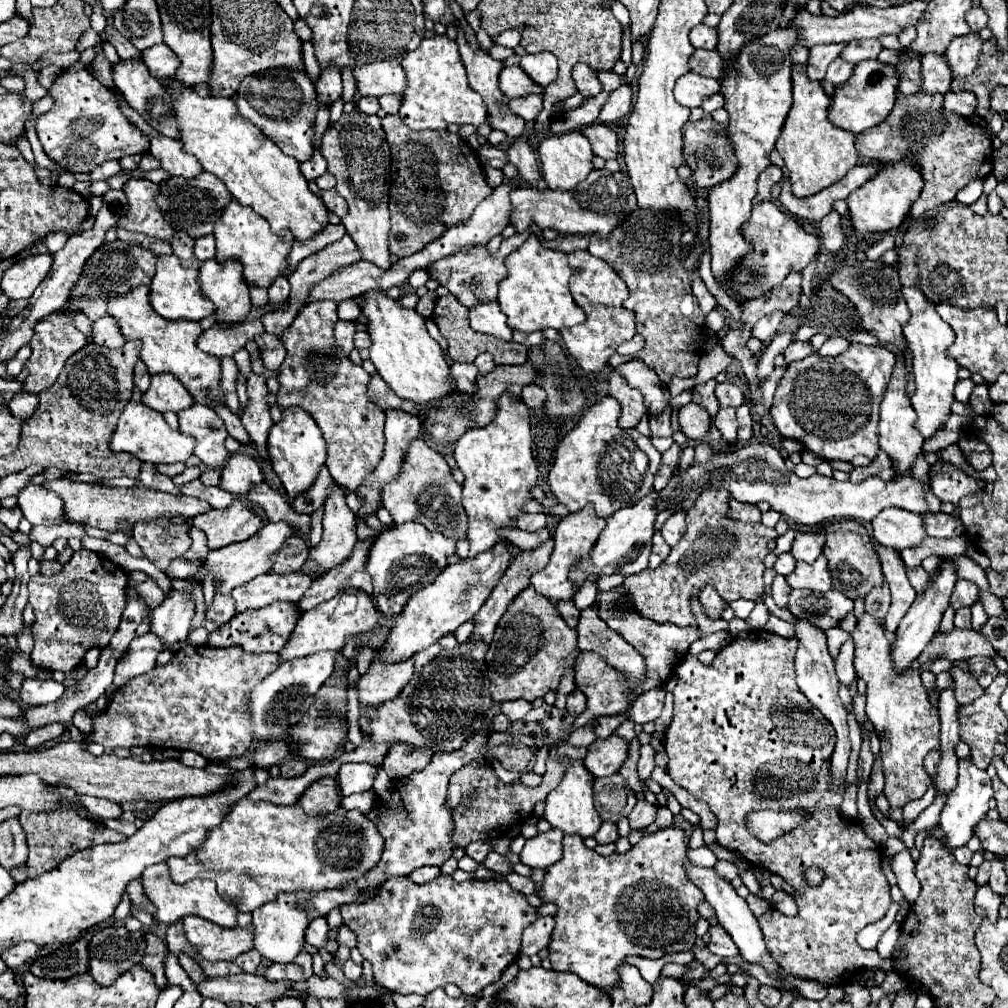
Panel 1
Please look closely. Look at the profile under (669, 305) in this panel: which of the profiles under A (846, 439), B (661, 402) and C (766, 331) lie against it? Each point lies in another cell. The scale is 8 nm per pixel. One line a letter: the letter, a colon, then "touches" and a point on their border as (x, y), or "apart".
A: apart
B: touches (653, 370)
C: apart

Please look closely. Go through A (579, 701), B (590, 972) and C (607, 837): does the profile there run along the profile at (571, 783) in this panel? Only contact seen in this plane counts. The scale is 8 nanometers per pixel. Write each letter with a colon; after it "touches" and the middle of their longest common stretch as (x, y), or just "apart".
A: apart
B: touches (576, 834)
C: touches (597, 829)

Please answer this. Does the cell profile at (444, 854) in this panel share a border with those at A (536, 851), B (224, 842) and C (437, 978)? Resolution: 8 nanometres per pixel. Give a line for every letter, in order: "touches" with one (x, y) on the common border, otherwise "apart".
A: apart
B: touches (380, 835)
C: touches (385, 881)

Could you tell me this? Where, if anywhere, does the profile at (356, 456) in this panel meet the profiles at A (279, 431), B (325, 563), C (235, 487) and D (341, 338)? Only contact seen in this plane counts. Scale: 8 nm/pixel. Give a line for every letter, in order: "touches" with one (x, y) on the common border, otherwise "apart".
A: touches (316, 425)
B: touches (339, 484)
C: apart
D: touches (334, 340)

